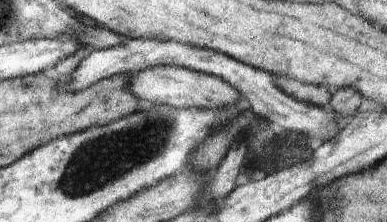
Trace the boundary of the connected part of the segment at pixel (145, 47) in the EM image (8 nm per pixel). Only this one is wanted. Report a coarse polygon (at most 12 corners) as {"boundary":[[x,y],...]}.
{"boundary":[[126,39],[60,80],[77,92],[117,74],[177,66],[229,81],[258,116],[318,145],[342,129],[269,72],[177,42]]}

